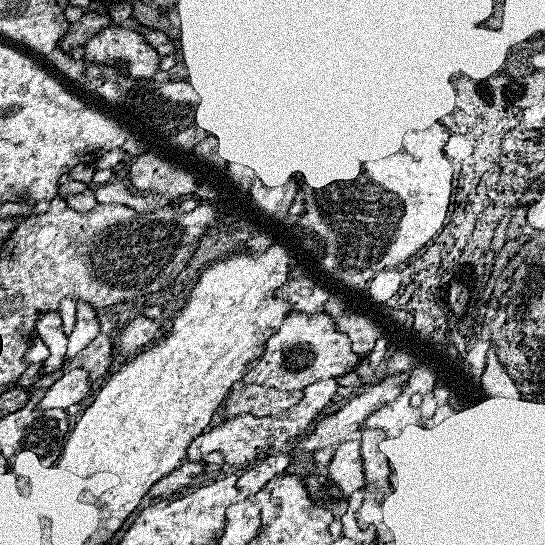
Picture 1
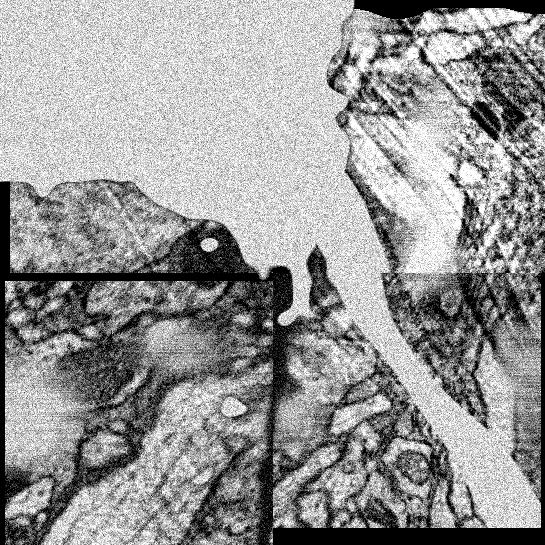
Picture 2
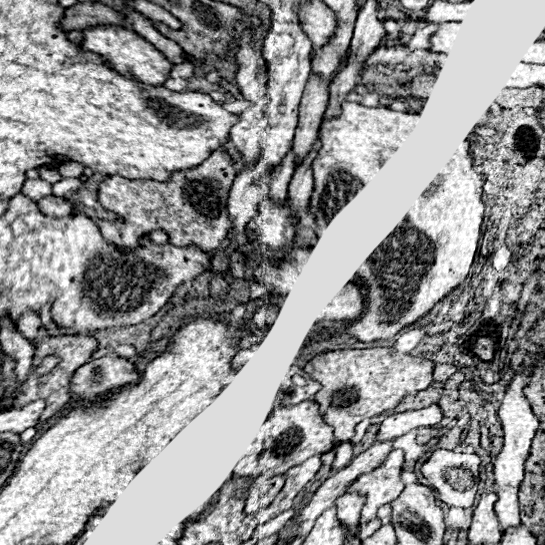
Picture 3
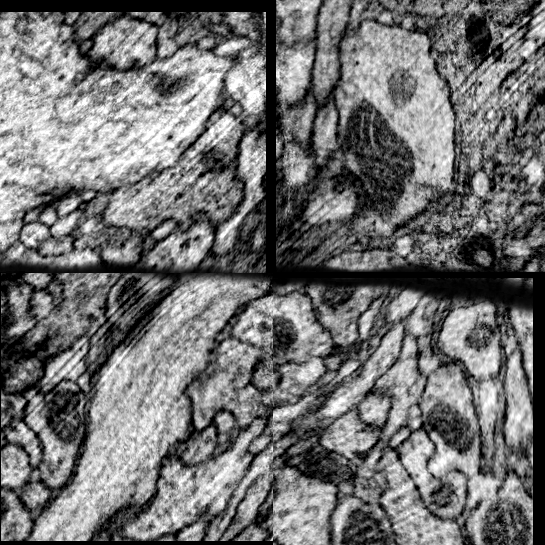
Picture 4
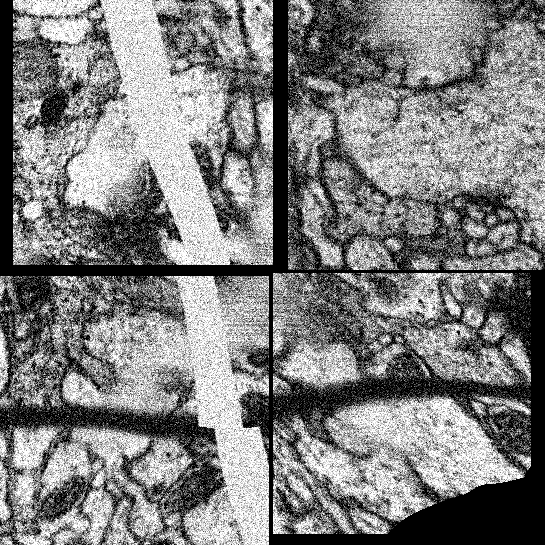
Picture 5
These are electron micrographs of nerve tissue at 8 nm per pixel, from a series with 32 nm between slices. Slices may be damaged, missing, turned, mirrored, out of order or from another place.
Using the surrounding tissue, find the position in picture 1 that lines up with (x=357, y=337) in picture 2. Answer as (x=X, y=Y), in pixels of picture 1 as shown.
(x=397, y=305)

